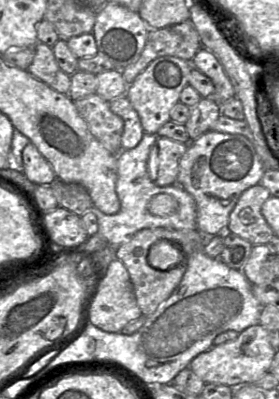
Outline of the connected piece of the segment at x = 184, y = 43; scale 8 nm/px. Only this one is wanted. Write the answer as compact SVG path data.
M190 18L164 28L152 28L140 57L121 72L129 85L154 59L176 56L191 61L201 48L201 38Z

